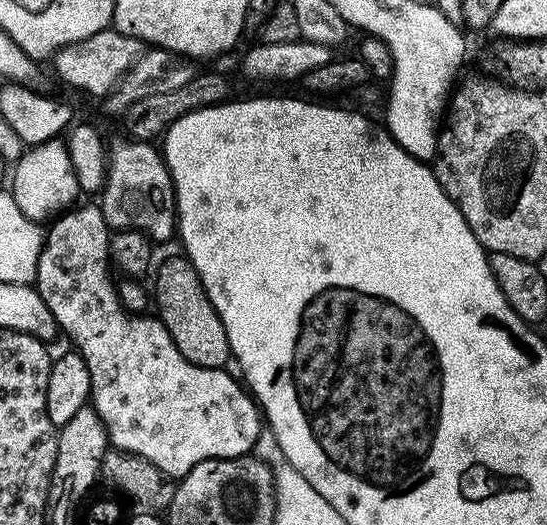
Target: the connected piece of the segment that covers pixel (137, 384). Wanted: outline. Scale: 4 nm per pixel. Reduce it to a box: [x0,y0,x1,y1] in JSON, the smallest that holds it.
[35,205,263,480]

